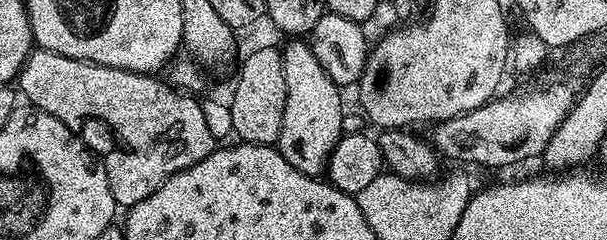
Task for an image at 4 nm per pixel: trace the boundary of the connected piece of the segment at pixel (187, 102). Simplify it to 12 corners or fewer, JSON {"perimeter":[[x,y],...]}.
{"perimeter":[[35,48],[17,90],[73,131],[102,163],[116,207],[205,160],[202,101],[159,76]]}

